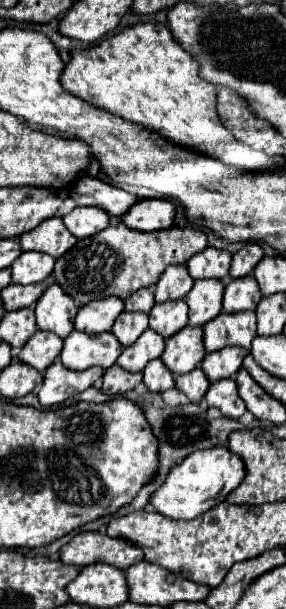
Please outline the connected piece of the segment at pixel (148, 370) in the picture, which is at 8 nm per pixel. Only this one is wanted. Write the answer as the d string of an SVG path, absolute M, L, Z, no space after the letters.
M159 358L151 360L151 362L145 366L143 374L145 374L145 376L143 376L143 384L145 384L151 392L165 392L165 390L169 390L169 388L175 386L173 374L165 368L165 364L163 364Z

